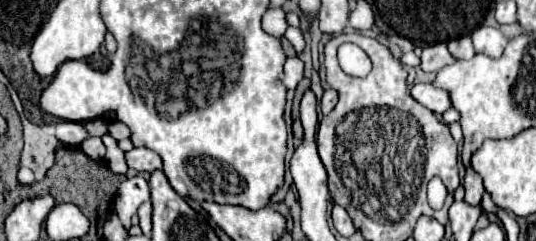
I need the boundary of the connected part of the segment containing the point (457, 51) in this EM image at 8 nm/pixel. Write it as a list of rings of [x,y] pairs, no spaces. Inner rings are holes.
[[[460,37],[460,39],[448,41],[447,47],[449,52],[452,53],[454,59],[472,59],[472,57],[476,55],[470,37]]]

